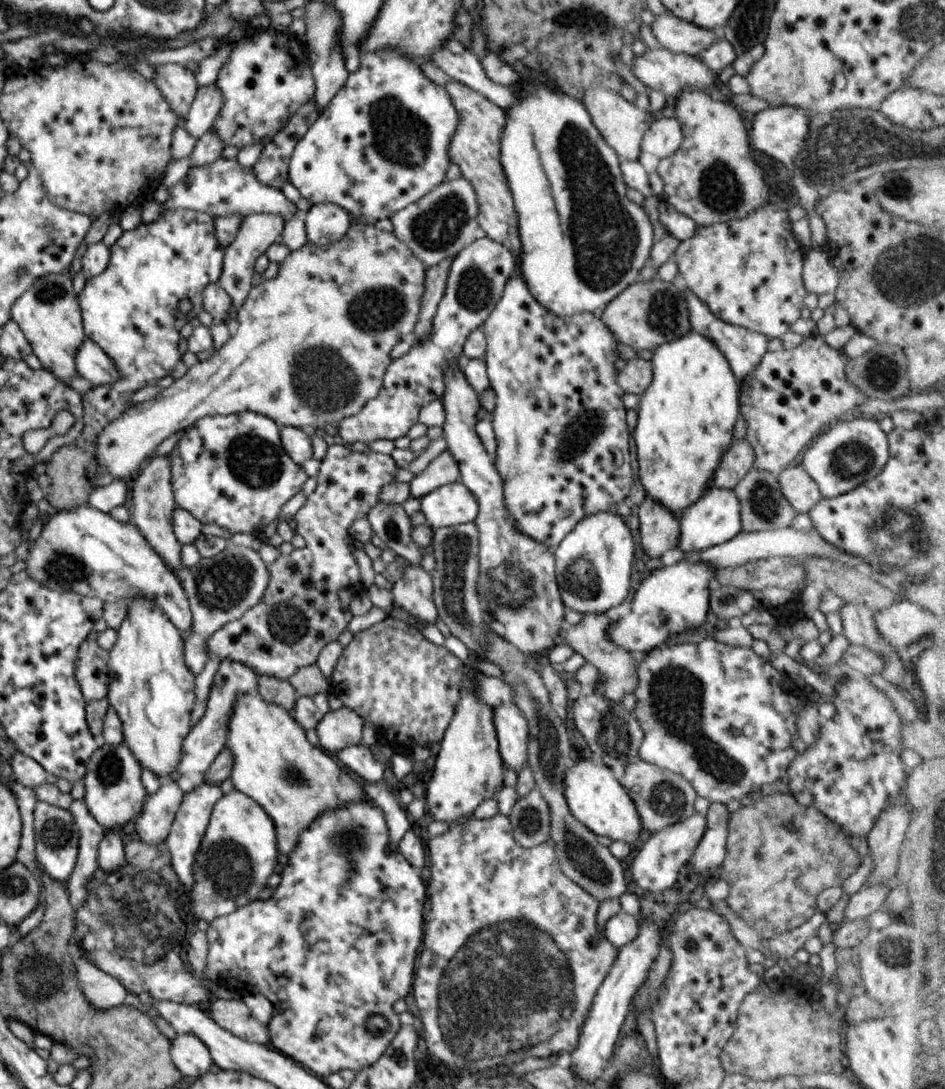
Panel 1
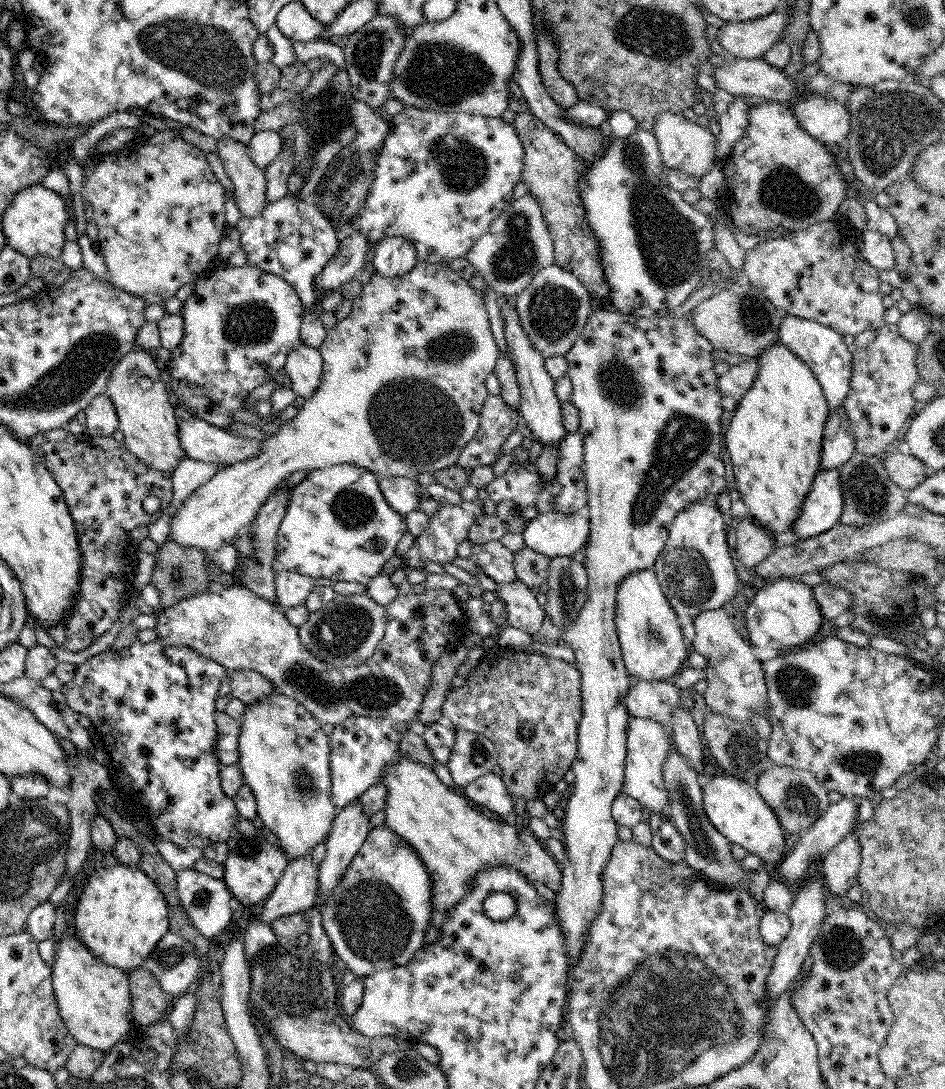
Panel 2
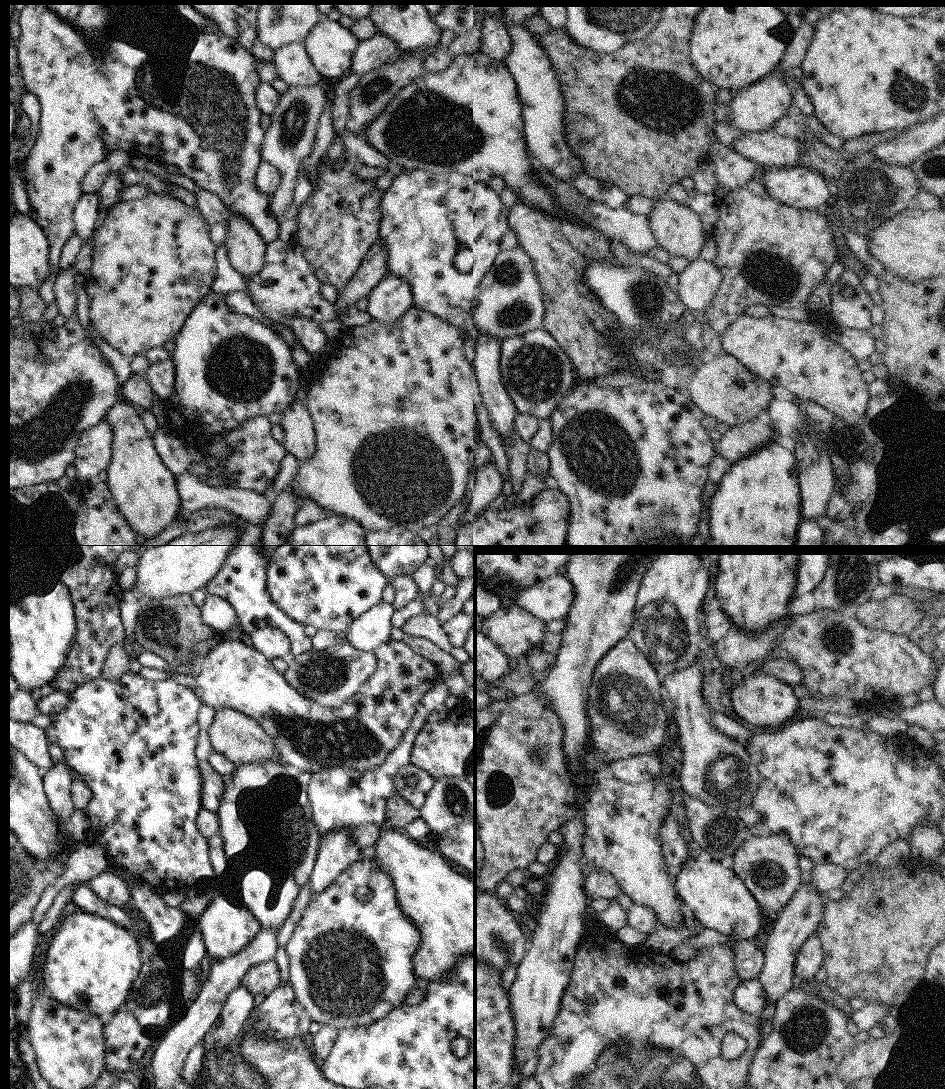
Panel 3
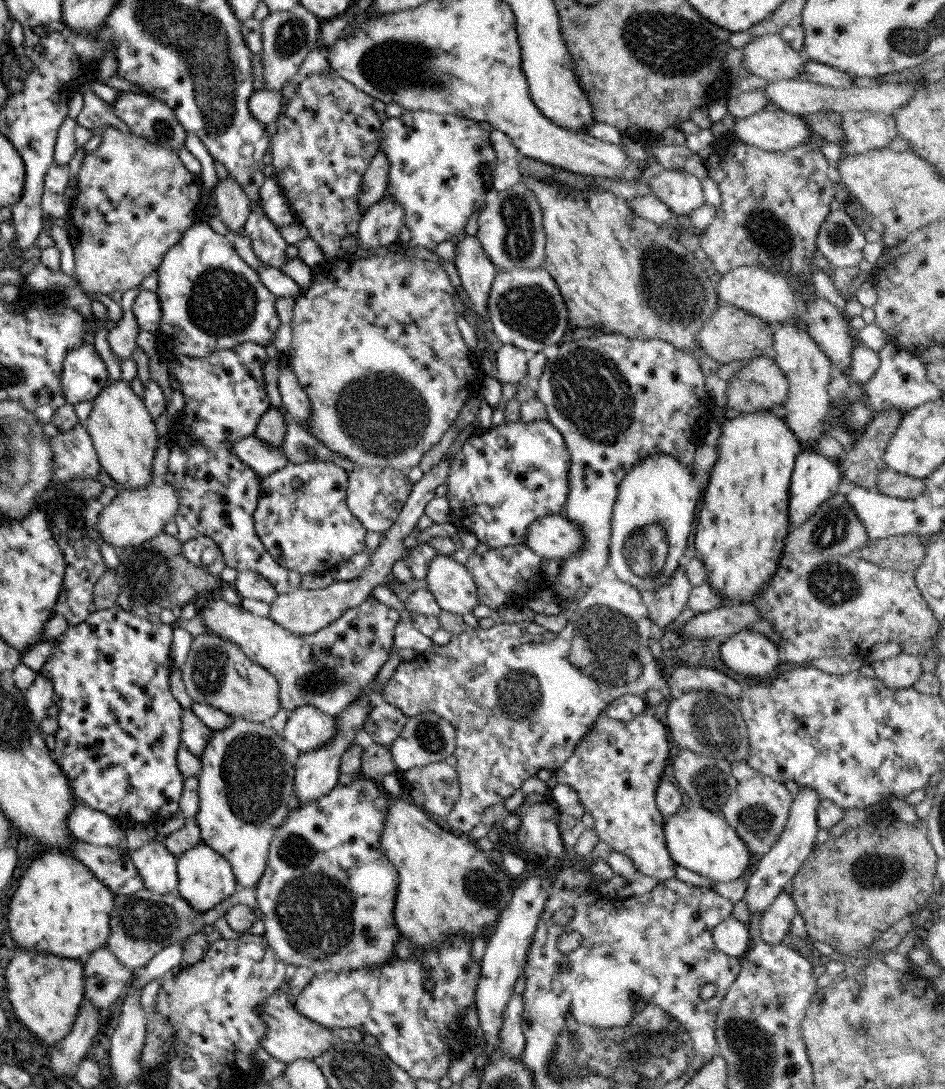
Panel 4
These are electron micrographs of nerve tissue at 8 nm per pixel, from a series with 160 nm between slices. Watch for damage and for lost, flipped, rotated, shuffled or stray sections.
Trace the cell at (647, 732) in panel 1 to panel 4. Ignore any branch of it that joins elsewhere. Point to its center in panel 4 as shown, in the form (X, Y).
(853, 740)

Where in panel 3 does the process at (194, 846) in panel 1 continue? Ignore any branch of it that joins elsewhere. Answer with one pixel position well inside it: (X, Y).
(338, 852)

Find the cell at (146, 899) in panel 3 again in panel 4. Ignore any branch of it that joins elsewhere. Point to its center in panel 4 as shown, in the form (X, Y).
(156, 865)

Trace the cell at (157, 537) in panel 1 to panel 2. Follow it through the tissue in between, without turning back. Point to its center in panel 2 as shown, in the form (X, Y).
(259, 578)

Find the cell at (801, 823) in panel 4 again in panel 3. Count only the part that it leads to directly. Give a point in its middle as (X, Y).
(801, 919)

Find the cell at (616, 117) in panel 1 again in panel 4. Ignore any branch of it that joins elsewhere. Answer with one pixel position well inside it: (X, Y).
(683, 194)

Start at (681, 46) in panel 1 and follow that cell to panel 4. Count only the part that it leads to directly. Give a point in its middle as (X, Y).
(771, 58)

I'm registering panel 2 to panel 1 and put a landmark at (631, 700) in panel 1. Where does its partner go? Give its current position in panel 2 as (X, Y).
(752, 702)

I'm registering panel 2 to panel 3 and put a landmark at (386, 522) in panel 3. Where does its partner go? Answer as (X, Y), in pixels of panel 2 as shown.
(404, 469)

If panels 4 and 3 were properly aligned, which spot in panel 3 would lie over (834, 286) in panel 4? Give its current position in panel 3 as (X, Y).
(844, 342)

